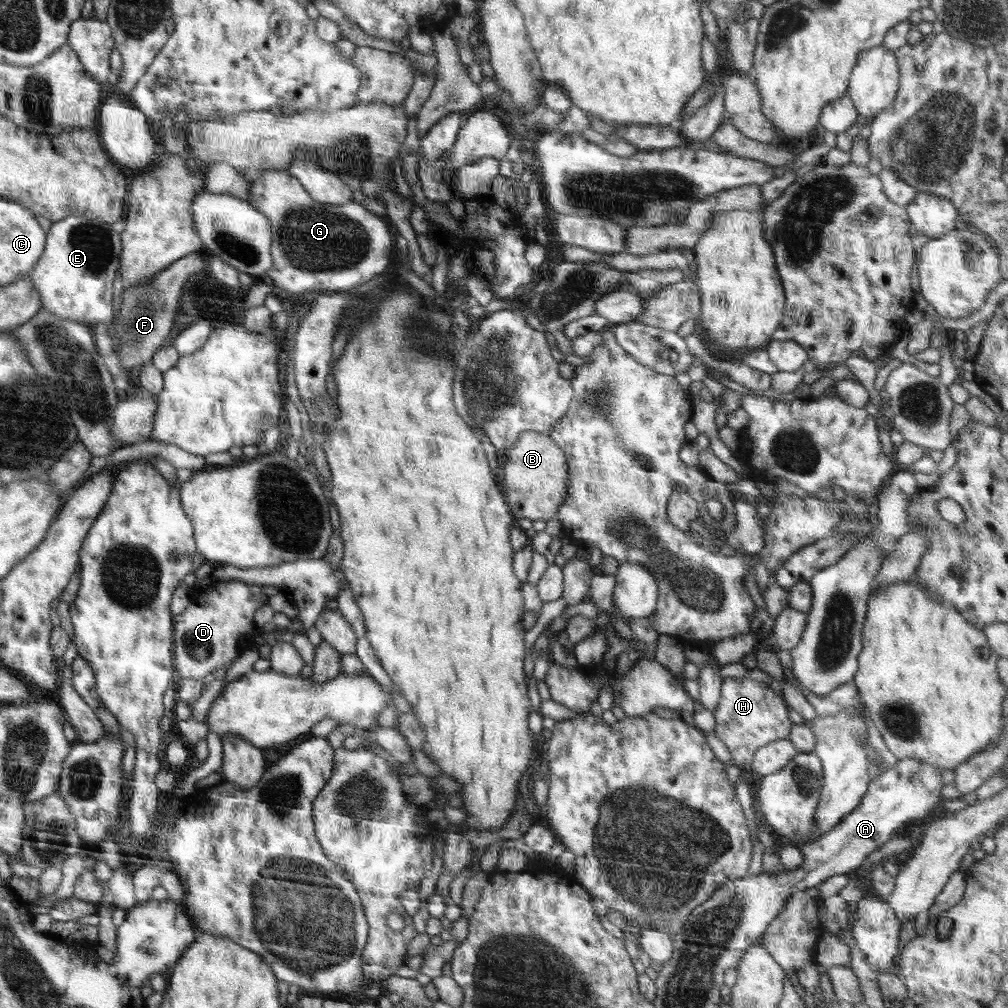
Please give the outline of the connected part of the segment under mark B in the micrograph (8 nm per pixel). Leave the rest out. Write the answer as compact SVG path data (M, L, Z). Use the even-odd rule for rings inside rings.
M527 431L522 433L512 449L506 452L506 458L502 458L504 470L500 470L506 486L506 504L516 520L530 519L552 520L557 516L560 505L566 499L568 493L568 470L564 452L556 446L554 440L548 434Z

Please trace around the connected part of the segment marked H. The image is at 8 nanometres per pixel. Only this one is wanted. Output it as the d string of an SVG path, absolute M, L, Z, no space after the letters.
M726 677L721 684L718 707L714 712L714 732L730 751L735 765L750 769L754 753L775 740L788 738L792 721L788 719L788 704L774 689L774 685L764 685L748 677Z

